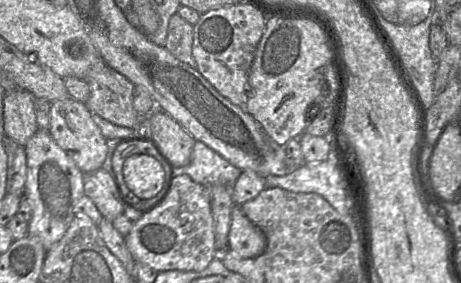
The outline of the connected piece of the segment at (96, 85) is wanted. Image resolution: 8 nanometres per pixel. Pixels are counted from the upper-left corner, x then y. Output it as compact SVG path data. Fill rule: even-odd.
M108 65L93 70L86 80L90 95L85 102L91 113L122 127L140 128L148 116L141 116L133 108L133 92L136 87L125 76Z

